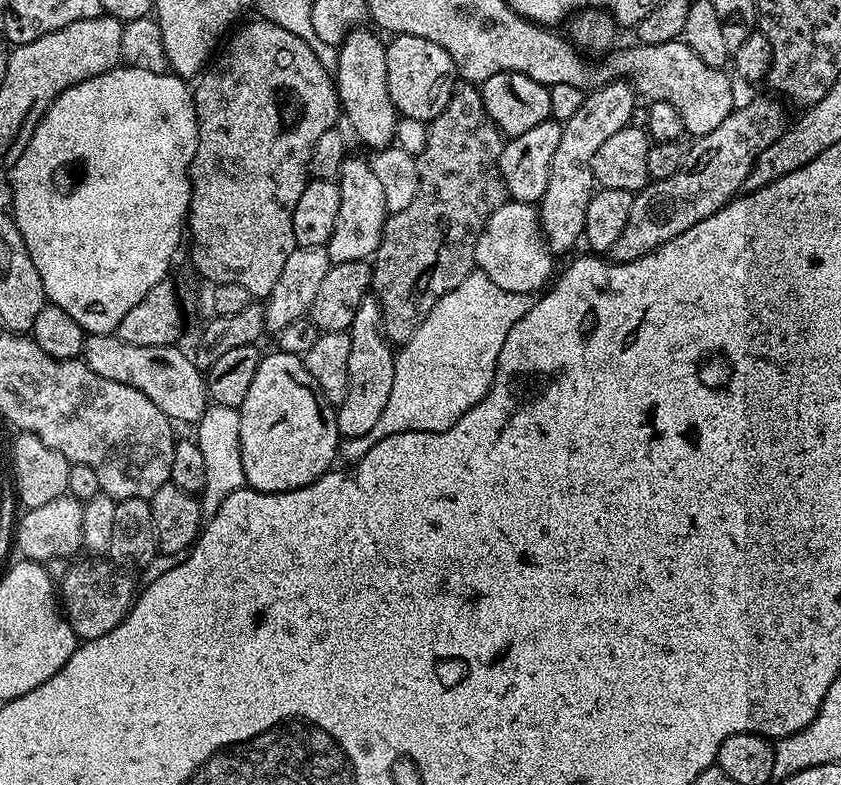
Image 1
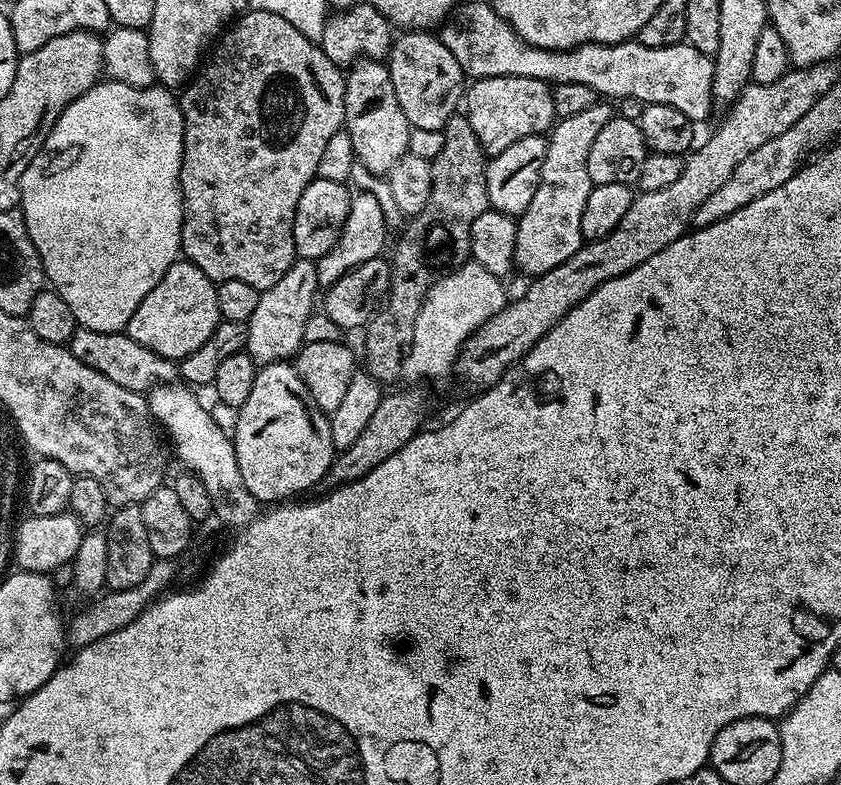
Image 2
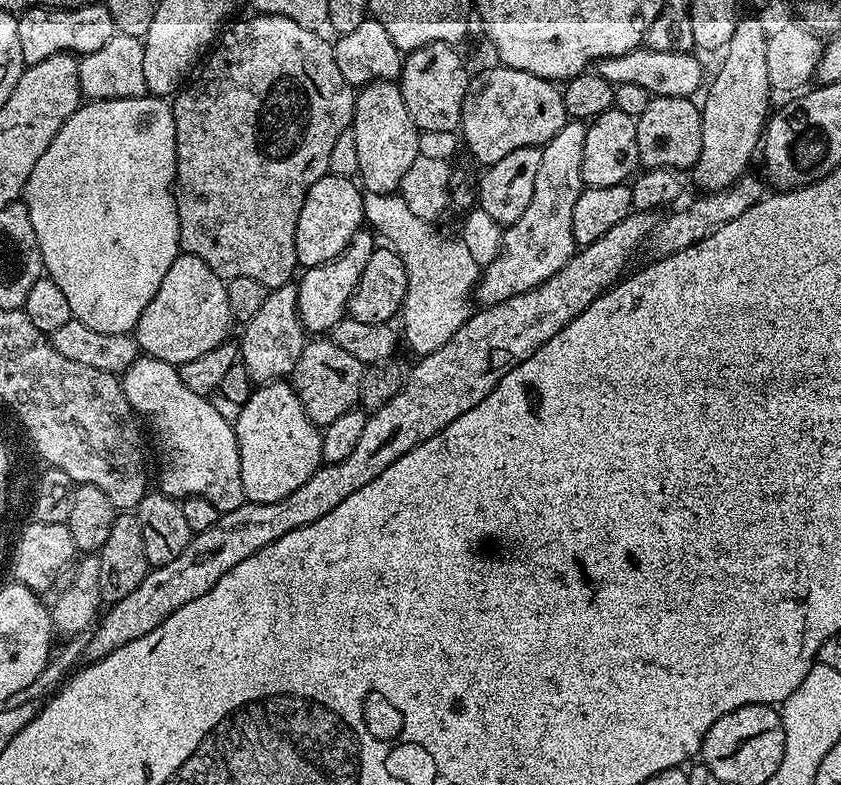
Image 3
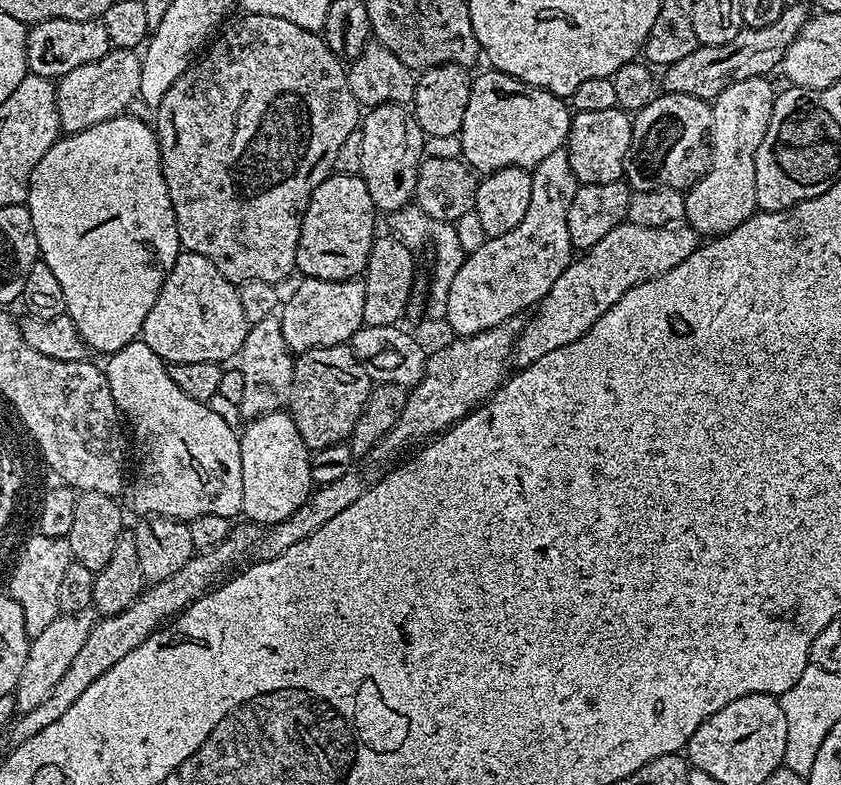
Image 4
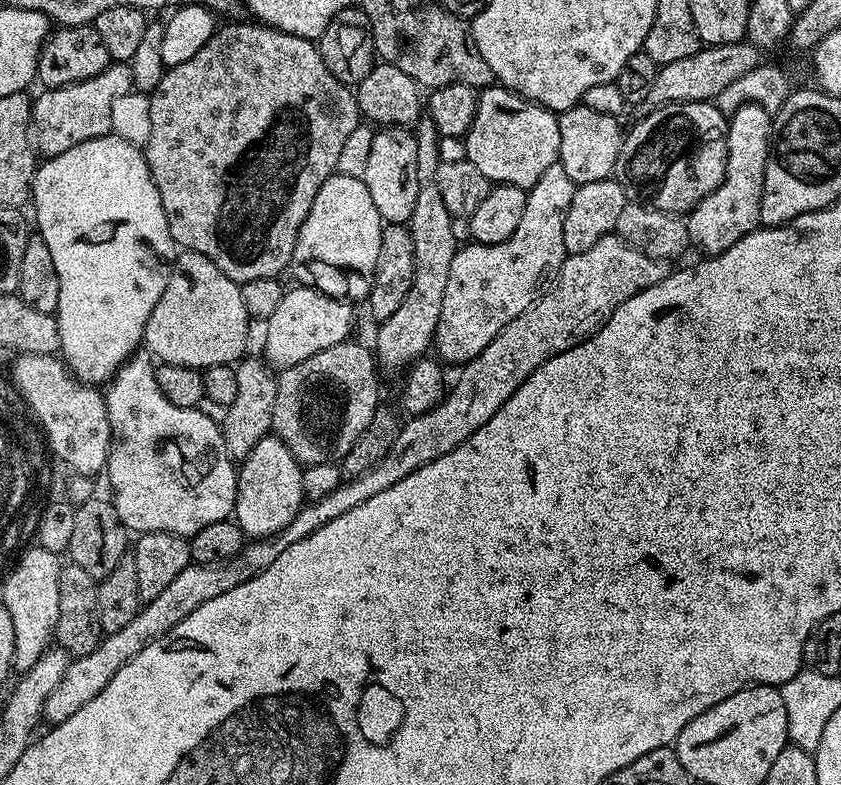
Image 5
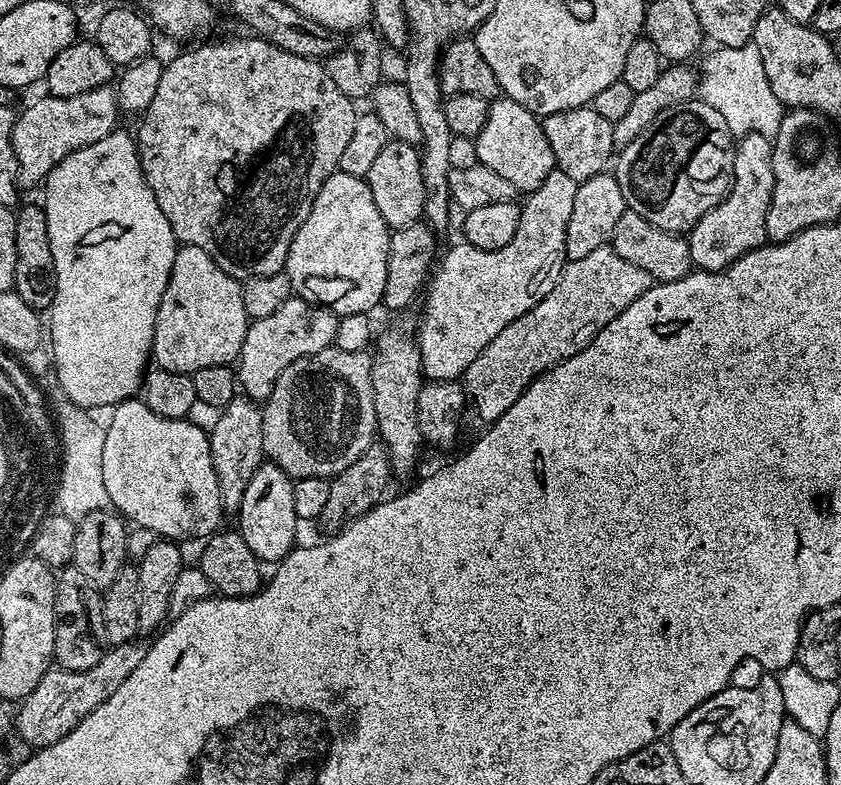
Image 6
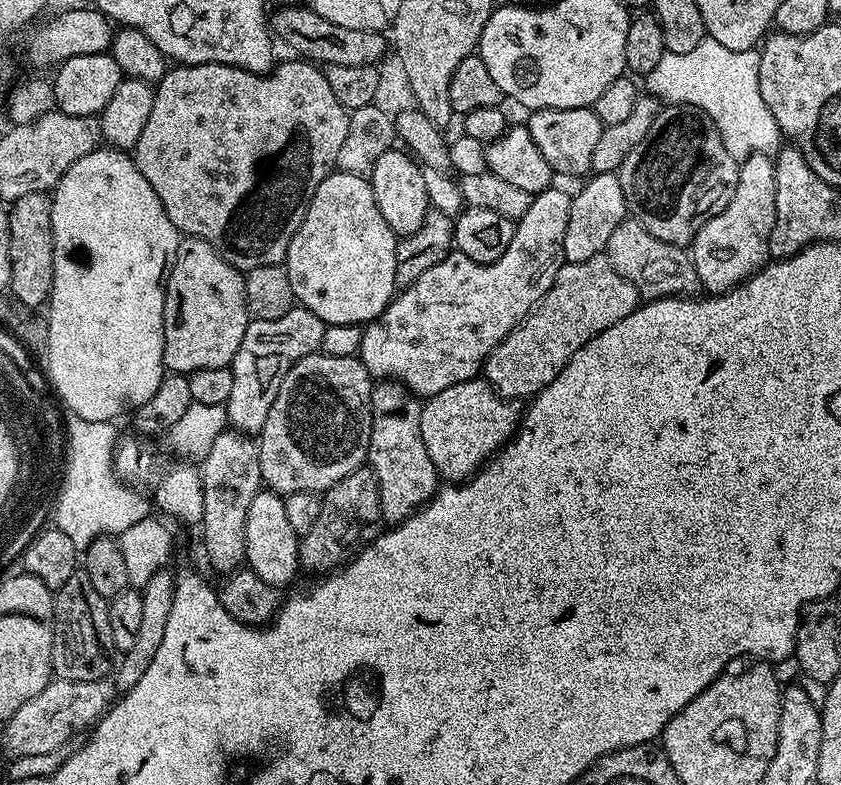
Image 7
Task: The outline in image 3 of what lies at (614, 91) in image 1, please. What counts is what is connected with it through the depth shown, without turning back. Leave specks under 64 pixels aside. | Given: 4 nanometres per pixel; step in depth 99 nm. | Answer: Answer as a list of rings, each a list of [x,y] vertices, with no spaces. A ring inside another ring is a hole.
[[[569,119],[562,130],[558,130],[558,134],[540,149],[542,163],[534,177],[534,198],[530,198],[526,214],[504,228],[504,244],[498,258],[481,271],[480,282],[474,289],[475,299],[480,299],[481,305],[497,304],[506,298],[514,298],[514,294],[534,290],[546,282],[550,274],[558,274],[578,250],[572,223],[574,202],[578,202],[586,187],[582,178],[582,150],[586,147],[587,129],[585,121]]]

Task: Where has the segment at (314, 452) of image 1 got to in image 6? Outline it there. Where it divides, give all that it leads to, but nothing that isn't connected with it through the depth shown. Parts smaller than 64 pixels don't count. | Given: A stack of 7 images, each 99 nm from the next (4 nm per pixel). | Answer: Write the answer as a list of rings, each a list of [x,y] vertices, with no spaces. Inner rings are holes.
[[[271,462],[260,465],[259,470],[250,478],[246,494],[242,494],[238,519],[240,537],[254,550],[256,559],[261,562],[279,562],[292,551],[296,540],[298,521],[294,514],[294,486],[292,477]]]

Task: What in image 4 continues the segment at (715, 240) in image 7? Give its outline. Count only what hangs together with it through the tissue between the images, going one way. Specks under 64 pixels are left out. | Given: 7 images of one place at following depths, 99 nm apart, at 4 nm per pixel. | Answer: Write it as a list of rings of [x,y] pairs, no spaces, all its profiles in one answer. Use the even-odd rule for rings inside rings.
[[[759,76],[734,82],[711,101],[708,169],[697,184],[684,192],[684,220],[701,238],[725,236],[758,211],[754,194],[754,158],[758,146],[762,146],[762,138],[766,138],[766,126],[770,126],[770,114],[778,95],[770,81],[768,76]]]

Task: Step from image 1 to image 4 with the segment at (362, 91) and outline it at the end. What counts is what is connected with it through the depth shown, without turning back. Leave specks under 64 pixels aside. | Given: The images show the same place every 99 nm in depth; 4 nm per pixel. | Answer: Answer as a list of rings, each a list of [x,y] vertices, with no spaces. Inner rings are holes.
[[[379,104],[363,113],[358,130],[362,134],[362,166],[358,174],[366,182],[366,190],[370,190],[370,202],[376,207],[377,213],[391,214],[413,203],[418,186],[420,162],[425,157],[425,135],[418,126],[416,117],[403,104]]]

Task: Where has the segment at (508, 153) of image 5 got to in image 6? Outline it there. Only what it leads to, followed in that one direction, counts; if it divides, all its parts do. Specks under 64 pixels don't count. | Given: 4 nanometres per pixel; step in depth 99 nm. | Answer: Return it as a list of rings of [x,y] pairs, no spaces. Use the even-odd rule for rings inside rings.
[[[497,98],[488,106],[486,126],[475,136],[476,158],[482,166],[490,166],[490,170],[510,181],[517,193],[527,194],[538,190],[542,182],[546,182],[546,174],[556,167],[554,150],[550,150],[550,142],[546,142],[544,125],[541,117],[535,116],[526,106],[507,98]]]

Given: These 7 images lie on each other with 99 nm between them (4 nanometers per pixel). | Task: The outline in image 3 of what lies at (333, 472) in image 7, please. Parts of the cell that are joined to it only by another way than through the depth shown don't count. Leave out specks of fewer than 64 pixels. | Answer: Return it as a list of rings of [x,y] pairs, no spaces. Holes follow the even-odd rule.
[[[316,338],[305,343],[302,354],[294,366],[290,377],[292,389],[298,394],[306,414],[318,426],[334,422],[341,414],[346,414],[360,402],[360,383],[365,365],[358,362],[351,354],[346,354],[330,338]]]

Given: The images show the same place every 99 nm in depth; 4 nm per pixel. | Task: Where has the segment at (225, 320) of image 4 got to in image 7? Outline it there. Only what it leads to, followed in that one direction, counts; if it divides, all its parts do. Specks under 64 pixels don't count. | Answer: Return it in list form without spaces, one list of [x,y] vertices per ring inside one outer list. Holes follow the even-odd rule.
[[[184,236],[174,254],[172,269],[164,295],[164,367],[172,374],[187,374],[203,368],[227,368],[231,365],[238,346],[242,346],[242,334],[250,323],[244,272],[236,268],[210,242],[202,238]]]

